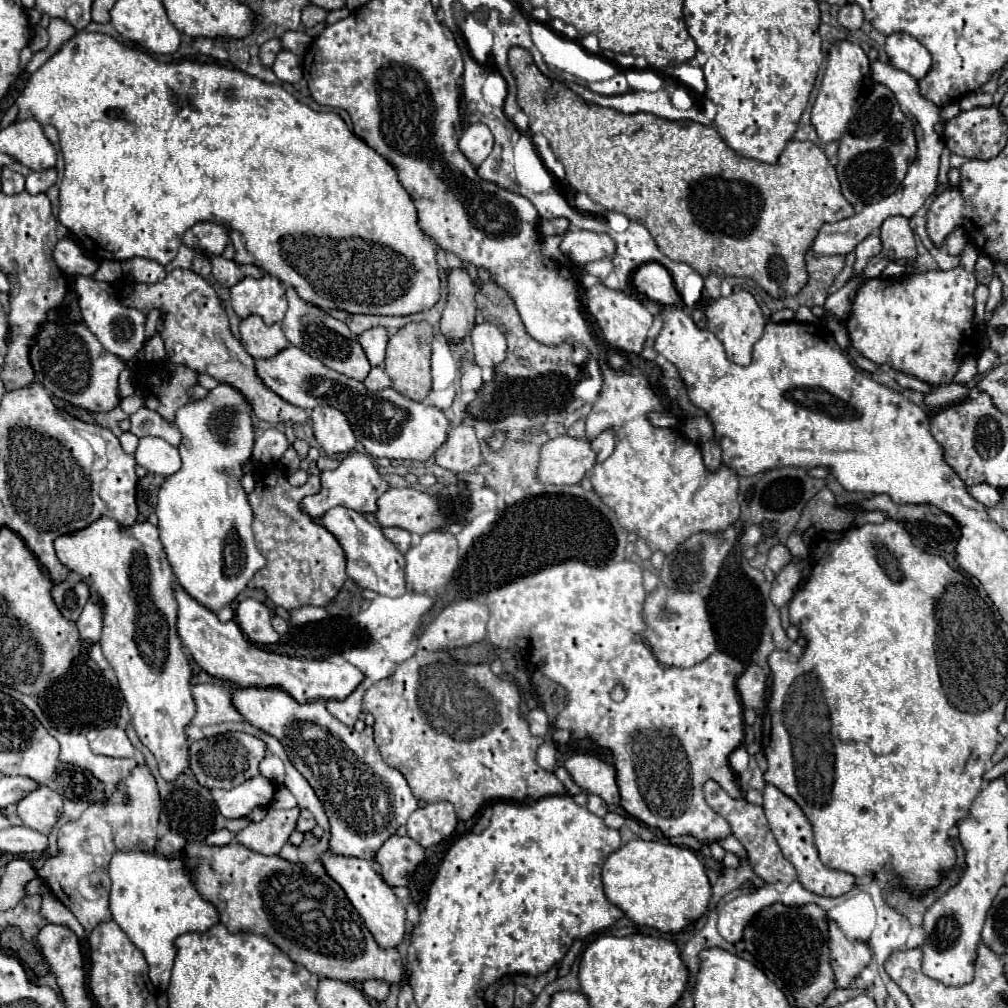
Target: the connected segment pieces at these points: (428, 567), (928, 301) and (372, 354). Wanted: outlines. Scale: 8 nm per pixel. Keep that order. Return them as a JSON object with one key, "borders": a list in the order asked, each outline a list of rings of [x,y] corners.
{"borders":[[[[429,531],[422,536],[411,533],[411,547],[408,550],[405,552],[405,579],[409,583],[409,591],[413,593],[435,593],[435,589],[445,585],[459,567],[457,539],[449,531]]],[[[967,241],[963,251],[961,265],[951,271],[927,271],[927,273],[913,273],[901,281],[885,281],[885,279],[867,279],[861,283],[853,305],[851,315],[845,319],[845,329],[849,333],[851,345],[867,359],[877,365],[891,365],[897,371],[915,375],[931,385],[945,385],[951,383],[959,361],[971,353],[975,341],[975,325],[971,323],[975,311],[975,297],[973,291],[977,287],[973,265],[979,257],[977,247]]],[[[373,327],[373,329],[367,329],[365,333],[359,335],[359,343],[369,359],[369,363],[375,367],[375,365],[381,365],[383,359],[385,359],[385,347],[387,347],[387,331],[385,327]]]]}

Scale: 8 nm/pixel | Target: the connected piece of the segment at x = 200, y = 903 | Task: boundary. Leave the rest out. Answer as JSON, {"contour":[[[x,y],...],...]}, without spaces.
{"contour":[[[119,851],[109,863],[109,875],[111,875],[111,915],[113,921],[125,931],[125,935],[131,939],[131,943],[145,955],[149,965],[149,979],[159,991],[167,991],[169,979],[171,979],[171,967],[175,959],[175,947],[173,939],[183,933],[193,931],[207,931],[219,921],[219,913],[215,905],[199,895],[195,889],[195,881],[191,875],[191,869],[187,867],[187,855],[185,851],[175,853],[173,857],[165,857],[159,851],[145,853],[145,851]]]}

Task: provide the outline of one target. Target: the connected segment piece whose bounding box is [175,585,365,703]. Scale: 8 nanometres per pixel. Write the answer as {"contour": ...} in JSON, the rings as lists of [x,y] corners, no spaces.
{"contour":[[[177,585],[177,603],[179,603],[179,615],[177,615],[177,633],[181,637],[181,643],[191,651],[195,663],[207,671],[213,677],[231,681],[239,689],[247,687],[271,687],[271,689],[283,689],[299,703],[313,703],[313,701],[343,701],[347,699],[365,679],[365,675],[340,655],[334,655],[322,659],[312,657],[289,657],[269,653],[265,649],[259,649],[255,643],[251,643],[247,637],[243,637],[241,629],[235,621],[221,623],[215,613],[199,605],[195,599],[191,599],[183,589]]]}

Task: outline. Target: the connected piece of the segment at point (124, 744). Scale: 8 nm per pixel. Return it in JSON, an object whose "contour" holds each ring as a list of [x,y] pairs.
{"contour":[[[105,727],[91,743],[91,751],[107,757],[133,757],[135,749],[121,727]]]}

